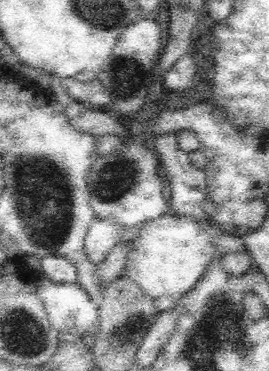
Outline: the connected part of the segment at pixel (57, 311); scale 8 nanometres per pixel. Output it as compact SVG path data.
M44 274L35 285L51 326L61 336L78 339L88 332L97 333L99 310L83 288L76 283L56 284Z

